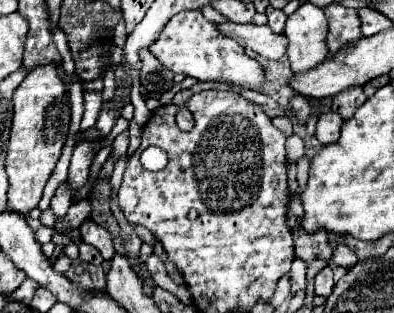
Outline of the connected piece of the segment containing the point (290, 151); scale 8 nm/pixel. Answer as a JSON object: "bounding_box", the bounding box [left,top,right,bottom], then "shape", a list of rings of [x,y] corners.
{"bounding_box":[287,134,305,162],"shape":[[[291,134],[287,138],[287,158],[289,158],[289,162],[297,162],[303,156],[303,152],[305,152],[303,138],[297,136],[297,134]]]}

